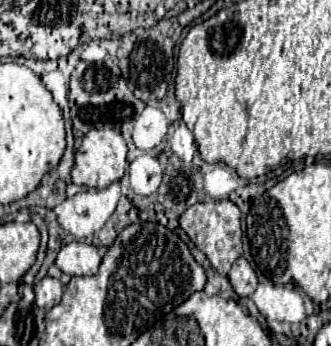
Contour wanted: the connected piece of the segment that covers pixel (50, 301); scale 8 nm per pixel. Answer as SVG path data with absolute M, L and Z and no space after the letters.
M50 276L42 278L42 280L34 286L36 306L38 306L38 308L44 308L44 310L54 308L54 306L60 302L60 298L62 298L62 290L64 290L64 288L62 288L60 280L50 278Z

